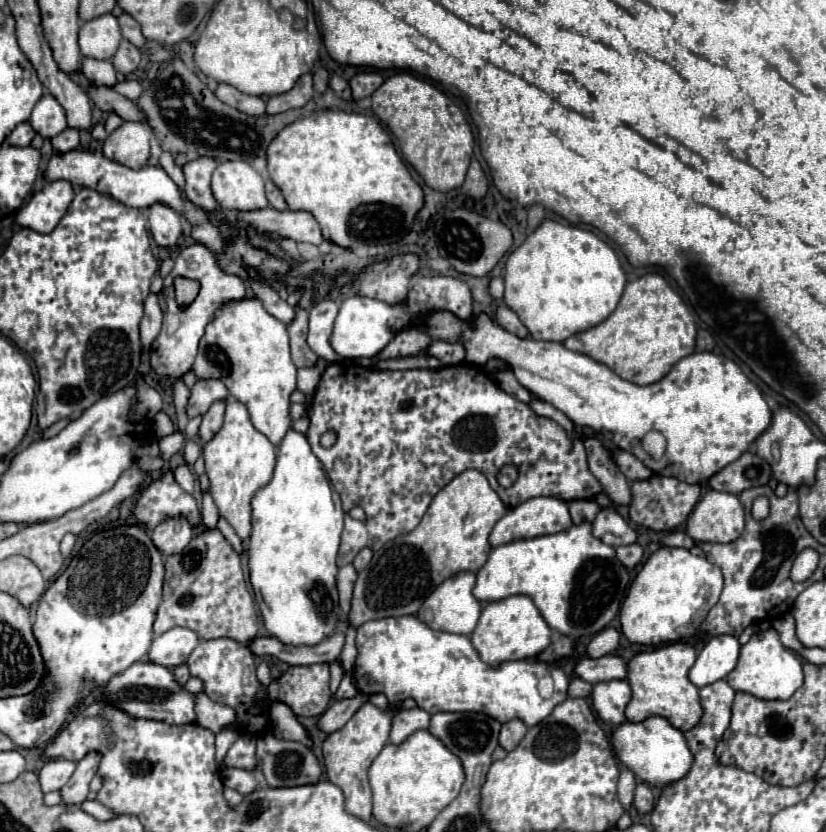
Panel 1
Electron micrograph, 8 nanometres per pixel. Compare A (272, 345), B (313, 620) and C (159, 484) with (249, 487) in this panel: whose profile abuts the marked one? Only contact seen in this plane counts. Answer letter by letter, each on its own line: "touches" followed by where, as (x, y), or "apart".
A: touches (251, 420)
B: touches (257, 490)
C: apart

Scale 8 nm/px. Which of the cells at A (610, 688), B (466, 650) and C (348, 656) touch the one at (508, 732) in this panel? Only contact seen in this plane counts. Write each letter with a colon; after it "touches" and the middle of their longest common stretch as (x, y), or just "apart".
A: apart
B: touches (516, 718)
C: apart

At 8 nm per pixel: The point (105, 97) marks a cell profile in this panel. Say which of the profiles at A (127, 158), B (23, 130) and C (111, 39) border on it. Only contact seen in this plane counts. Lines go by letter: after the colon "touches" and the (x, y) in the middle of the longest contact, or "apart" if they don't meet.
A: touches (137, 121)
B: apart
C: apart

